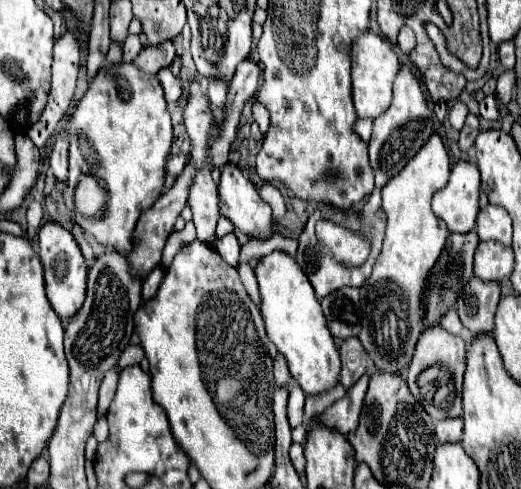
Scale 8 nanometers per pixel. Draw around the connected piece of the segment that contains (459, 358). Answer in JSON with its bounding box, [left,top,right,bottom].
[407,325,465,397]

